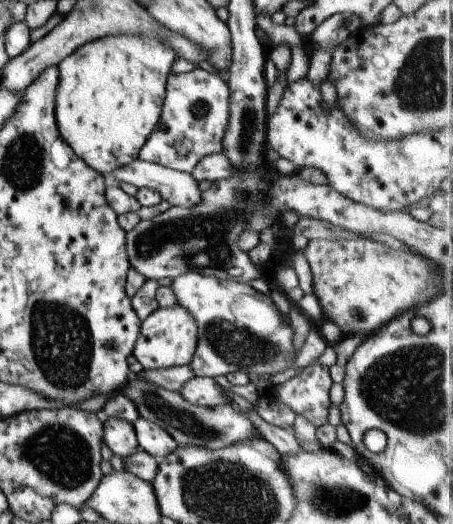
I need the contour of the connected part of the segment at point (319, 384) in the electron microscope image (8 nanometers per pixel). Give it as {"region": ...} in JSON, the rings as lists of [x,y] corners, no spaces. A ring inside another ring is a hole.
{"region":[[[313,362],[304,367],[299,375],[272,386],[268,395],[288,406],[296,416],[305,418],[315,427],[321,427],[328,423],[333,384],[329,368]]]}

